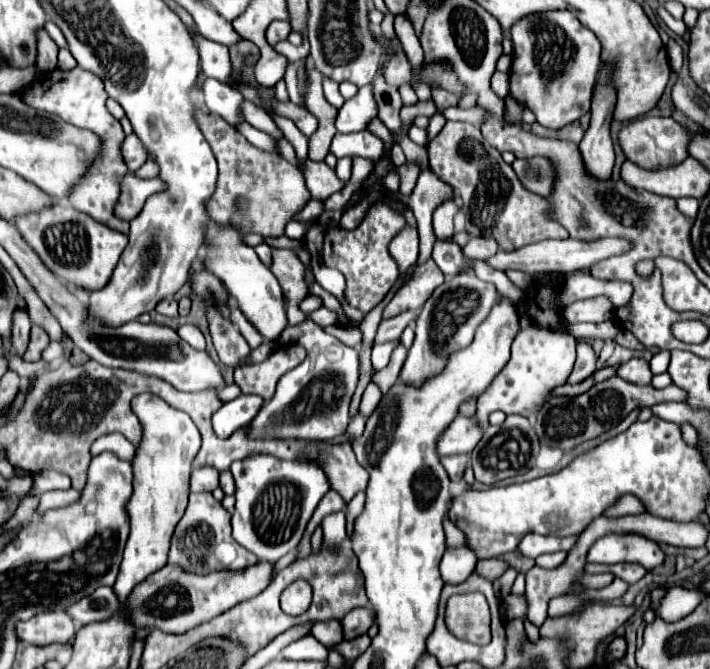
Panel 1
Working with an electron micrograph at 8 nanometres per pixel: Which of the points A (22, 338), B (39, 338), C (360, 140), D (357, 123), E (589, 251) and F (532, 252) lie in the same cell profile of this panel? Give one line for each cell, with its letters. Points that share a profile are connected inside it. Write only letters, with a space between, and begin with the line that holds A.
A
B
C
D
E F

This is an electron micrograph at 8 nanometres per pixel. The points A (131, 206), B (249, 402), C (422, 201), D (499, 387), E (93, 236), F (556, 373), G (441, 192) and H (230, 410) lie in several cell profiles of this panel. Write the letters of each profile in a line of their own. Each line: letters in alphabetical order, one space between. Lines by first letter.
A
B H
C G
D F
E

